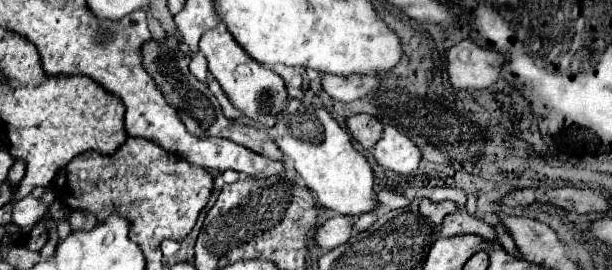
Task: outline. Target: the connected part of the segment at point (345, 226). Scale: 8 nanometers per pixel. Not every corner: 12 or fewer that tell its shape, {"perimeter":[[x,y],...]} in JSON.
{"perimeter":[[335,215],[317,229],[315,241],[323,249],[347,243],[353,217]]}

